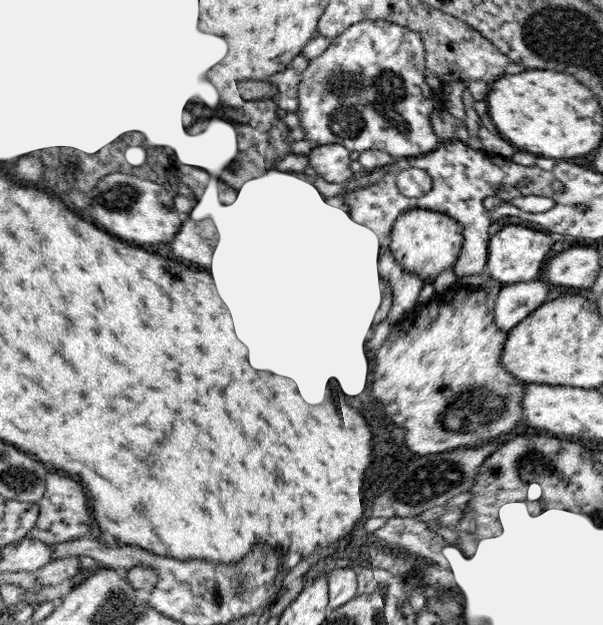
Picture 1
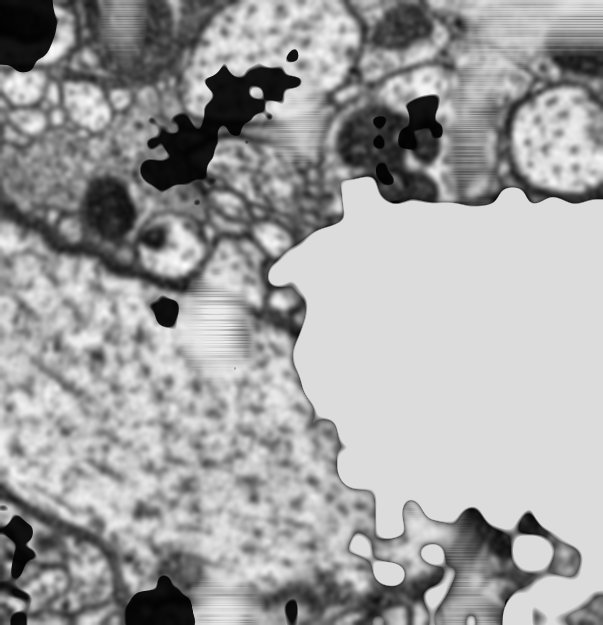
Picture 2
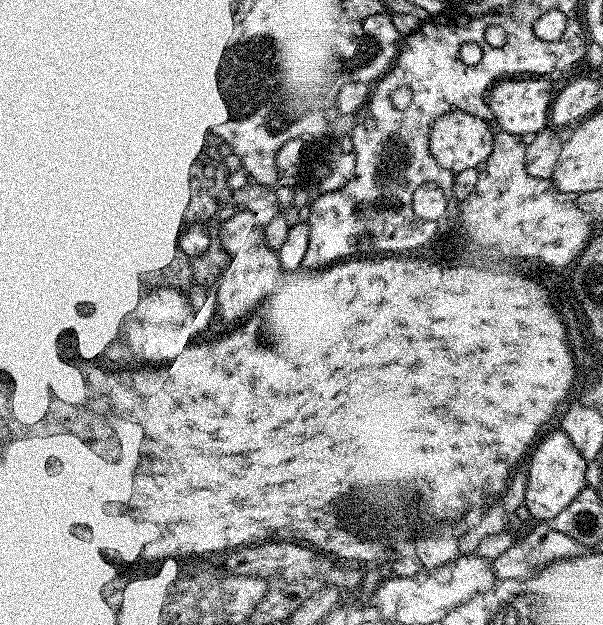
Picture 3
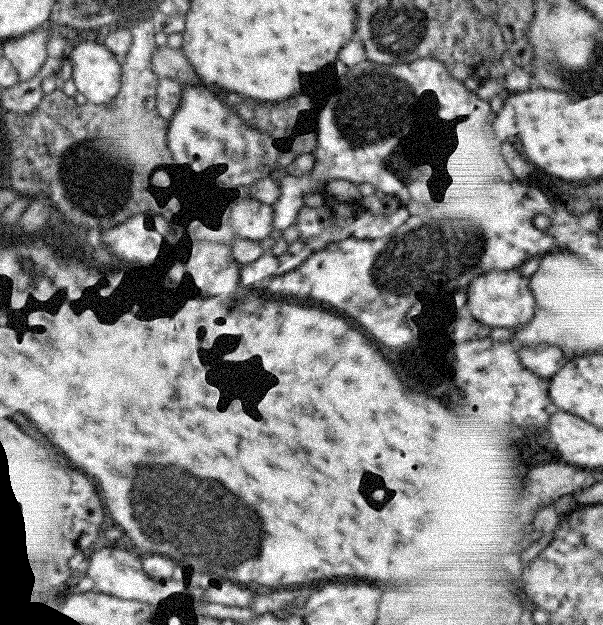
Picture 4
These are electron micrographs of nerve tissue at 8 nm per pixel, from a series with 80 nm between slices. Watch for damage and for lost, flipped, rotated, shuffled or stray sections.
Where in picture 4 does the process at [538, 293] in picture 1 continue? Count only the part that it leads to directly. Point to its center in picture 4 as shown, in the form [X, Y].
[544, 360]

